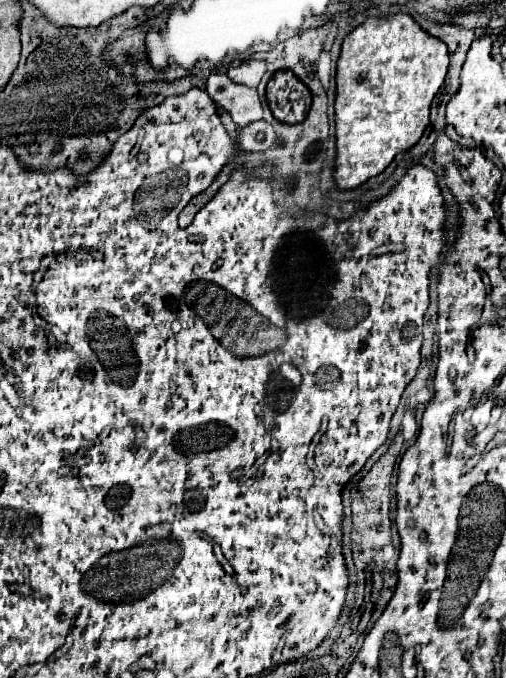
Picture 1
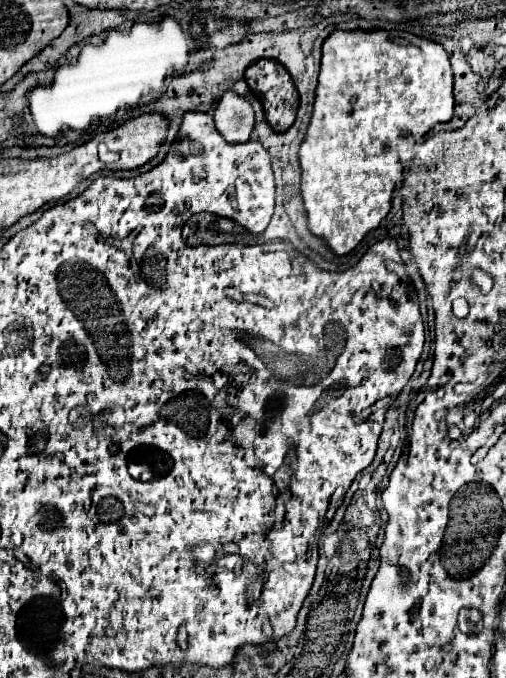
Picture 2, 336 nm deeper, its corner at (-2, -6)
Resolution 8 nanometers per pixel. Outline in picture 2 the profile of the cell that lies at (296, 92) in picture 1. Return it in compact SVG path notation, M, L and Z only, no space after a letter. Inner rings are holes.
M263 58L245 70L245 82L263 104L273 132L285 132L299 108L299 94L289 72L277 60Z

